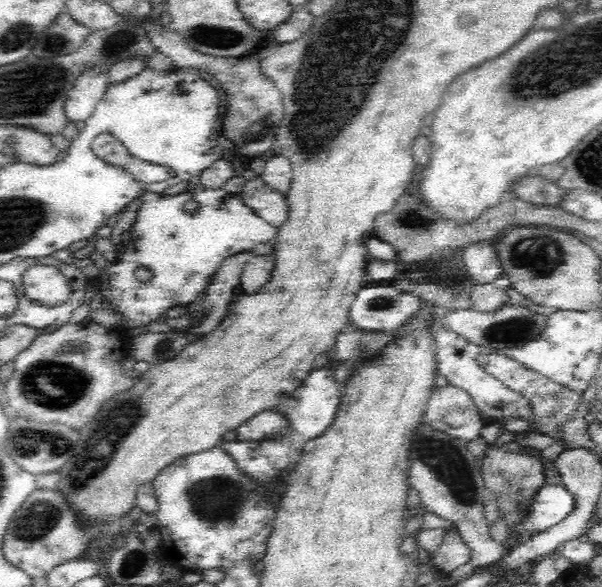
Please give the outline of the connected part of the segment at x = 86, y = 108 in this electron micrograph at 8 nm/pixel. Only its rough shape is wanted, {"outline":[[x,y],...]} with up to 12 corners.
{"outline":[[84,69],[65,100],[69,120],[85,121],[110,84],[106,71]]}

